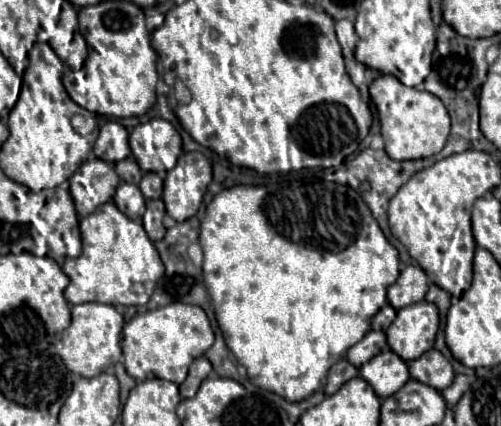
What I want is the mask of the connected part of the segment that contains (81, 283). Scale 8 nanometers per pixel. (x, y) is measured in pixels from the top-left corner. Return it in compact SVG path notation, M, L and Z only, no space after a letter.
M109 199L109 201L107 201L107 203L103 203L103 205L99 205L99 207L97 207L97 209L95 209L95 211L91 213L91 215L87 215L87 217L81 217L79 213L77 214L79 217L79 229L80 229L80 235L81 235L82 250L79 257L70 258L70 259L66 258L63 265L61 266L62 270L65 271L65 275L67 275L69 279L71 279L71 283L69 283L69 287L65 289L65 299L67 299L67 301L69 301L71 305L77 305L77 303L87 303L87 301L97 301L97 303L107 303L107 305L145 305L145 303L149 301L149 297L151 297L151 293L153 293L153 289L155 289L155 283L157 283L157 281L161 279L161 275L163 275L163 271L165 271L165 267L163 267L163 263L161 263L161 257L159 257L159 253L157 253L157 249L155 249L155 245L153 245L153 243L151 243L151 239L147 237L147 233L145 233L145 229L143 229L143 225L139 225L139 223L135 223L135 221L131 221L129 217L125 217L125 215L123 215L123 213L121 213L121 211L119 211L119 209L115 207L115 203L113 203L113 199Z

